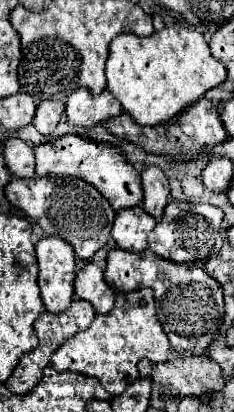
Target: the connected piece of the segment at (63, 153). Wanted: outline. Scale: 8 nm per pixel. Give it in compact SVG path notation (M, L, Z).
M66 134L62 138L38 144L36 148L36 174L38 176L74 176L90 182L114 210L136 206L142 202L142 184L140 174L132 168L130 162L112 146L100 144L96 140L82 138L78 134Z

